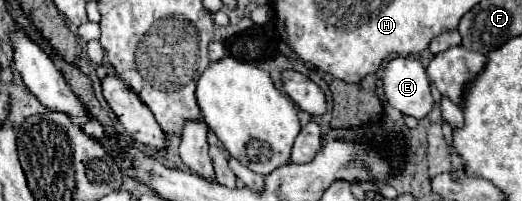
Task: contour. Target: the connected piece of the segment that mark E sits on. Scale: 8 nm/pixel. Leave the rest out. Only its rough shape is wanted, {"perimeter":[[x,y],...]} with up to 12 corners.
{"perimeter":[[395,57],[383,69],[387,101],[405,115],[433,109],[419,59]]}

